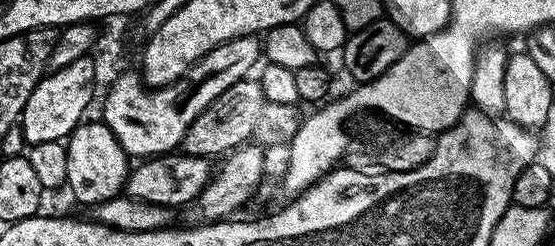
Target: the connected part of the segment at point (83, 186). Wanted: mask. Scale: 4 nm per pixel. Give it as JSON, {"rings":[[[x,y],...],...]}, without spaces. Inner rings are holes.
{"rings":[[[87,120],[65,142],[68,151],[68,179],[65,188],[82,205],[93,207],[119,196],[125,190],[132,168],[128,154],[120,147],[116,135],[101,120]]]}

